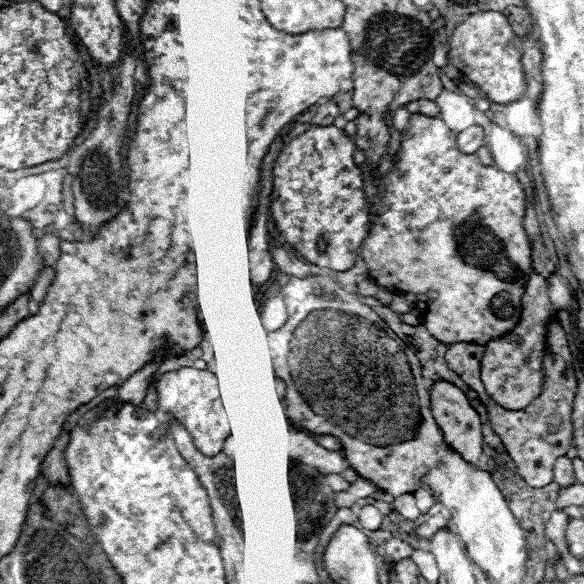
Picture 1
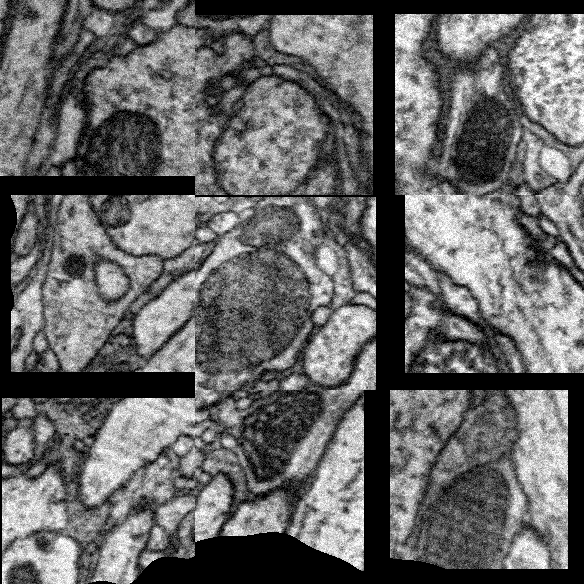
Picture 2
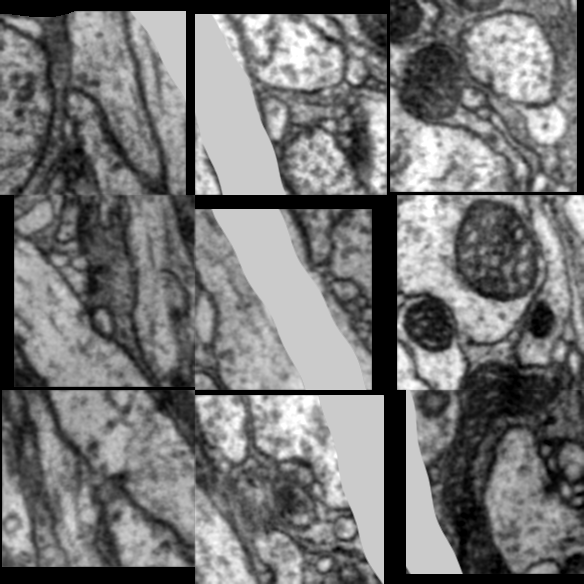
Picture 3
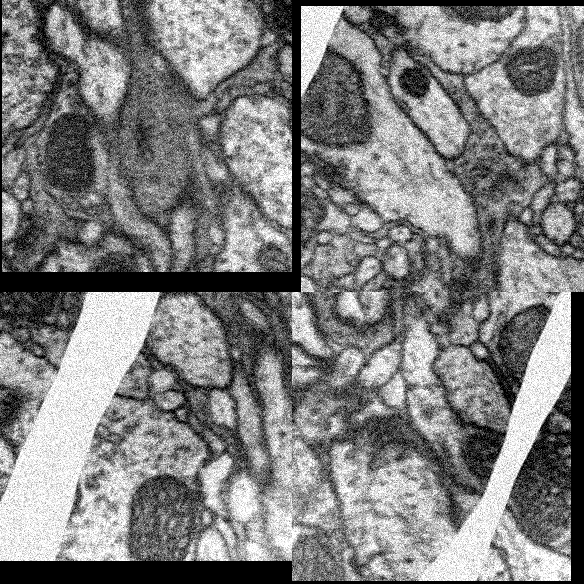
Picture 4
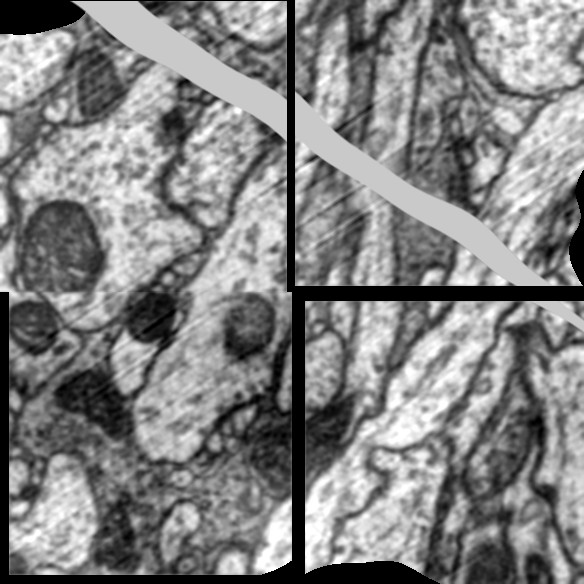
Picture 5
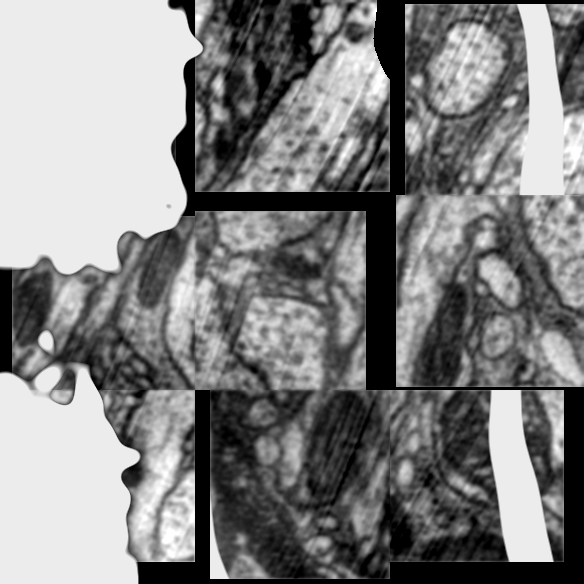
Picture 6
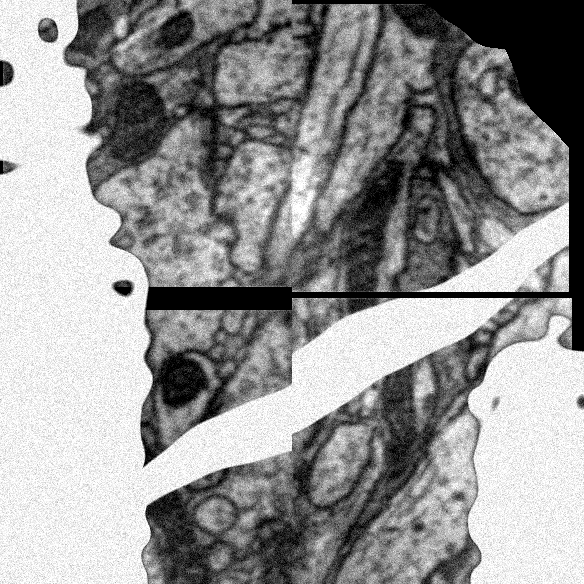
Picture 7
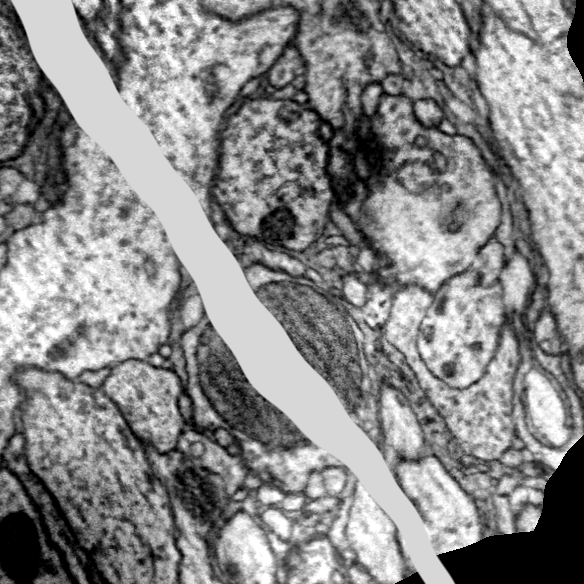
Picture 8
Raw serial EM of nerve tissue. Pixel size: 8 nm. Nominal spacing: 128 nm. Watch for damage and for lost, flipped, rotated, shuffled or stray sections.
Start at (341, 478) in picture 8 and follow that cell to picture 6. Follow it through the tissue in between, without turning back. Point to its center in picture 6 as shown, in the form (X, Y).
(267, 450)

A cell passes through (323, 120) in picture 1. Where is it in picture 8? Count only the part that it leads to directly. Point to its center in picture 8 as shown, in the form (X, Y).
(283, 70)

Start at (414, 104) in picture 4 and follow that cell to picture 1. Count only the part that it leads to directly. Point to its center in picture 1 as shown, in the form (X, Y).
(461, 429)

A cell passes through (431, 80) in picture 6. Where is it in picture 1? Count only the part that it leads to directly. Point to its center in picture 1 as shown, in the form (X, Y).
(483, 46)

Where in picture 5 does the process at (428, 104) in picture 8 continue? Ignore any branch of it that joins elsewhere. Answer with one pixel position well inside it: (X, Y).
(57, 110)

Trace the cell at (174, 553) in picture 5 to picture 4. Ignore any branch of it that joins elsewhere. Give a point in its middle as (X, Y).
(395, 264)

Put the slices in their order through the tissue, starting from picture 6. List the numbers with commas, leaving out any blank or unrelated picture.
6, 7, 3, 5, 4, 2, 1, 8

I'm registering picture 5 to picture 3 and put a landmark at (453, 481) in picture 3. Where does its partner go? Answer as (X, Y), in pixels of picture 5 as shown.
(142, 468)

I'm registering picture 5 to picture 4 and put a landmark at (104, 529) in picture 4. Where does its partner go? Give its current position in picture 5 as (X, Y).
(128, 238)

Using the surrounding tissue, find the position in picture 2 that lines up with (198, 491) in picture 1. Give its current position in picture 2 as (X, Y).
(332, 426)

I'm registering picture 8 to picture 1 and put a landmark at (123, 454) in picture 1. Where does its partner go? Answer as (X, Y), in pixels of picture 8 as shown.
(86, 442)

